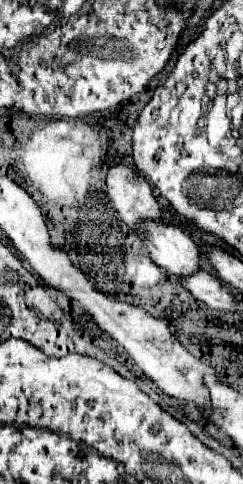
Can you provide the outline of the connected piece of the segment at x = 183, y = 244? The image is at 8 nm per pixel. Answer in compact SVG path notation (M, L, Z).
M148 222L144 246L150 250L154 264L178 278L196 274L200 270L200 250L178 226Z

